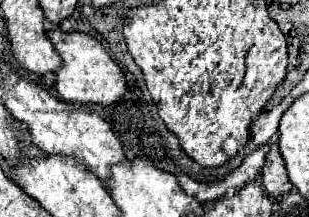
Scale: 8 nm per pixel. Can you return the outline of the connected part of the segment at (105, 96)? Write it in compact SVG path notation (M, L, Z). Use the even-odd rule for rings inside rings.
M55 28L47 32L47 38L63 60L63 66L55 72L55 90L63 102L109 106L125 94L127 82L121 68L111 60L111 56L93 36L83 32L61 32L59 28Z

